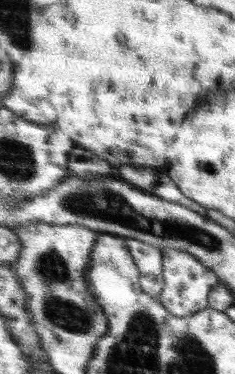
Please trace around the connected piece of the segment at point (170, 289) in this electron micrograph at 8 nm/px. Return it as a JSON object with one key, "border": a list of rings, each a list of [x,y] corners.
{"border":[[[163,249],[164,291],[160,294],[159,302],[173,316],[189,316],[208,308],[208,298],[215,285],[219,284],[213,270],[205,267],[197,257],[179,249]]]}

